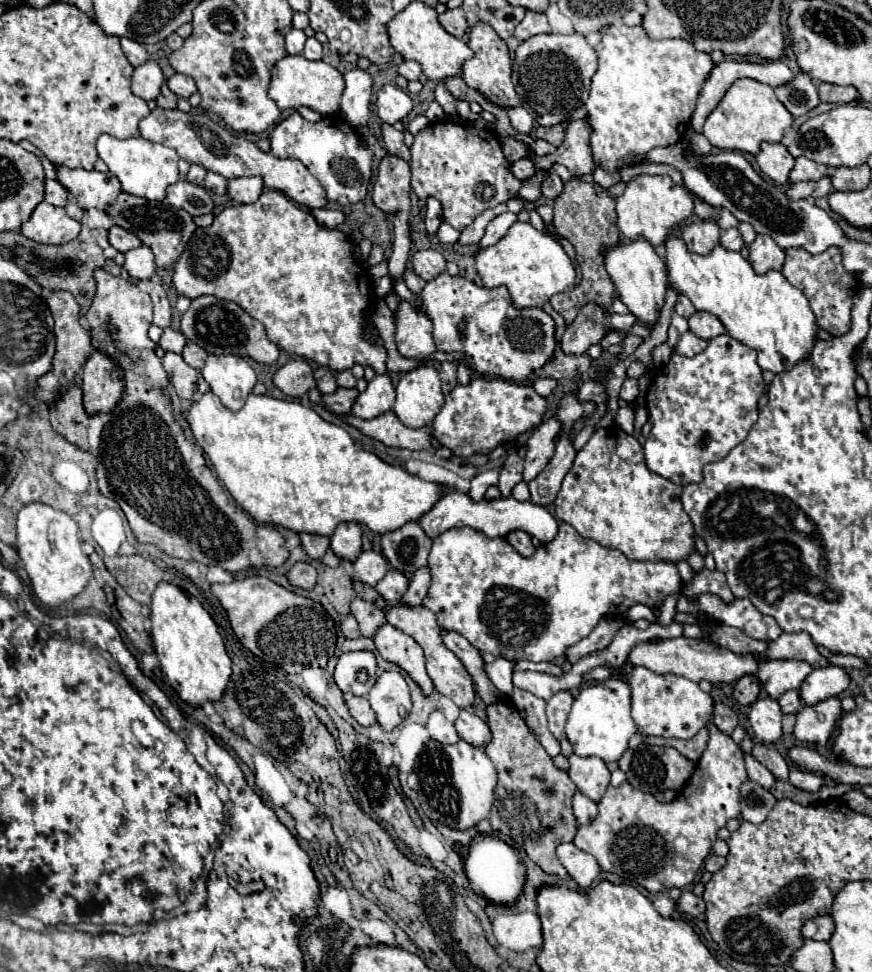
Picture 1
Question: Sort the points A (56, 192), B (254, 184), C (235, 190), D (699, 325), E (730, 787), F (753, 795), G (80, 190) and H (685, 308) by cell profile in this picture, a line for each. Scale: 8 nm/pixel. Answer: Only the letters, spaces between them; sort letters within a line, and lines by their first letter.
A
B C
D
E
F
G
H

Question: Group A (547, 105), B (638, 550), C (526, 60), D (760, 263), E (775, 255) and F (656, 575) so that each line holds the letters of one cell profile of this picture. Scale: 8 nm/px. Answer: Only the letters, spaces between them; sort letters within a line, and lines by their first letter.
A C
B
D E
F

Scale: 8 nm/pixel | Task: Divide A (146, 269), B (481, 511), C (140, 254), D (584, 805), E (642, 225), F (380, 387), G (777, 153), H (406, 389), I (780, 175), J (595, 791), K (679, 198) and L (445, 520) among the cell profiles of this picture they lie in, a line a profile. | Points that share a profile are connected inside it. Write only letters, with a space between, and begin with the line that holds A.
A C
B L
D
E K
F
G I
H
J

